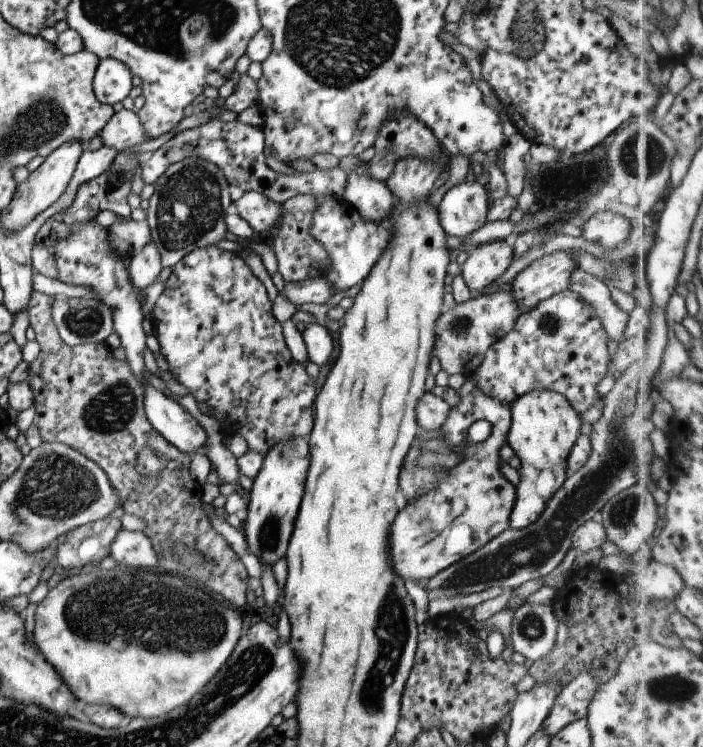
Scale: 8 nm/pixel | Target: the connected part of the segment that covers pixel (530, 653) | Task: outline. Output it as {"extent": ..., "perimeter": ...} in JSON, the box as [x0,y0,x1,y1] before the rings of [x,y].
{"extent":[511,601,557,660],"perimeter":[[[525,601],[511,616],[512,649],[519,652],[523,658],[539,660],[553,648],[556,630],[557,620],[553,616],[551,606],[529,604]]]}

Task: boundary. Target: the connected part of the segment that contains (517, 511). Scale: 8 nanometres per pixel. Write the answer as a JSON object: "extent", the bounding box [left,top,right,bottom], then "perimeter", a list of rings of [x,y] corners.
{"extent":[506,390,579,530],"perimeter":[[[533,390],[529,394],[519,396],[515,402],[510,404],[511,424],[507,432],[506,443],[519,460],[519,469],[516,470],[519,482],[514,487],[515,502],[508,522],[512,529],[521,530],[529,524],[533,524],[543,512],[551,495],[563,484],[567,477],[565,462],[567,462],[567,456],[569,456],[577,436],[579,436],[579,419],[579,415],[571,408],[564,396],[548,390]]]}

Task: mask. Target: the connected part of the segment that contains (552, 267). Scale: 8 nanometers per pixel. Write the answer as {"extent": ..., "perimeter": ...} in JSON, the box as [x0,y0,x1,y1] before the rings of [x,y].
{"extent":[509,250,577,314],"perimeter":[[[553,250],[519,271],[509,283],[509,294],[515,300],[519,314],[529,312],[539,302],[567,290],[569,276],[577,269],[570,251]]]}

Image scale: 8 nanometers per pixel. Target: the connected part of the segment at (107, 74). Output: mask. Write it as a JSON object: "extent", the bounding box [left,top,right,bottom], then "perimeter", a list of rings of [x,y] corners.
{"extent":[91,58,133,105],"perimeter":[[[112,58],[99,59],[97,68],[93,72],[93,80],[91,80],[97,102],[112,105],[127,98],[129,90],[133,88],[131,78],[133,74],[125,64]]]}

